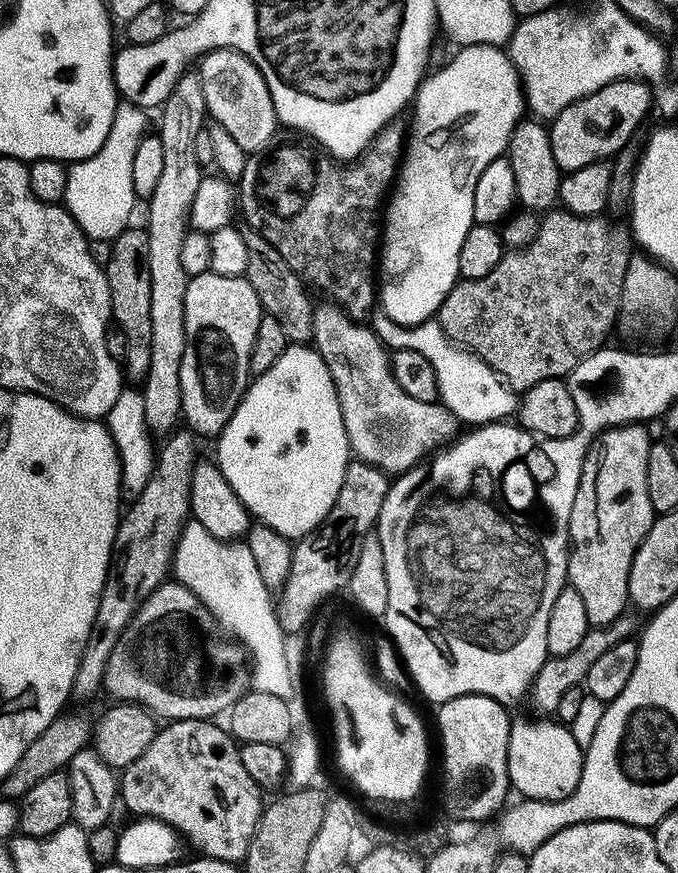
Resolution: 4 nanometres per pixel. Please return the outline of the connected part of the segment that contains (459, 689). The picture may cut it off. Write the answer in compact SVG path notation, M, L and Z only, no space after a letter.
M497 422L495 424L481 424L468 430L464 437L453 439L443 450L437 451L427 461L428 473L423 476L419 467L412 468L409 472L401 472L391 481L386 502L382 502L380 517L376 519L375 535L382 542L382 554L386 558L386 586L390 586L390 602L386 606L386 614L382 618L382 624L388 627L408 672L412 675L414 683L420 687L420 692L428 700L433 700L433 705L445 704L459 696L489 696L500 704L513 706L520 699L527 697L530 692L532 680L538 674L540 665L548 659L548 647L546 646L546 622L550 622L550 609L548 604L554 606L554 601L548 600L552 596L552 584L544 580L544 560L488 508L488 504L480 504L480 500L460 500L460 480L464 476L492 476L492 480L516 480L516 472L512 468L520 468L520 464L512 464L512 460L520 460L520 456L528 456L528 438L532 433L525 432L523 428L512 422Z

